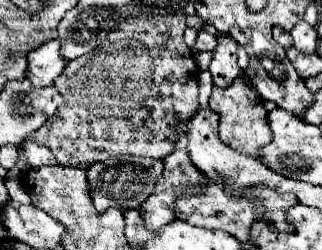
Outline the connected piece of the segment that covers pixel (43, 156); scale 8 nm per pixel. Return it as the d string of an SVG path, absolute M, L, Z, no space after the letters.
M25 141L23 151L25 151L25 157L31 167L57 165L57 159L53 159L53 153L45 145L37 145L35 141Z

